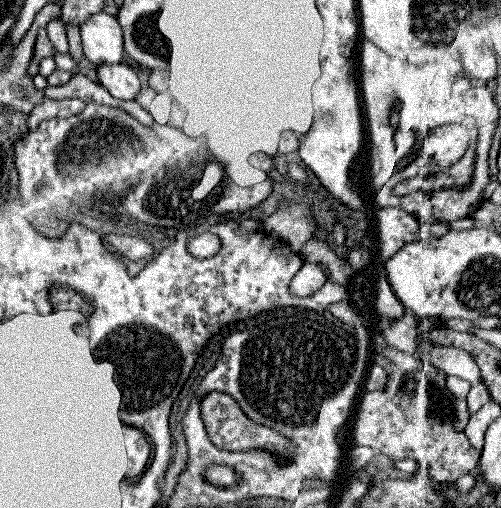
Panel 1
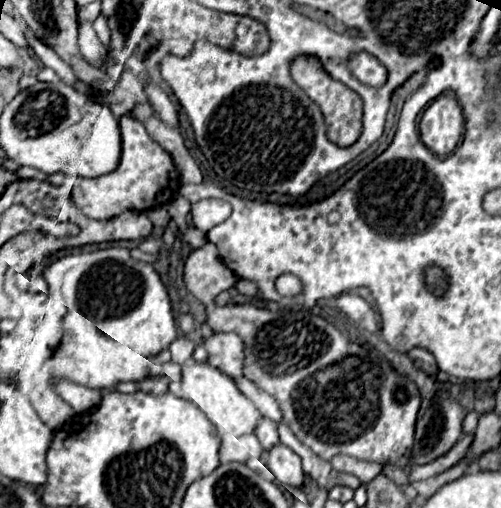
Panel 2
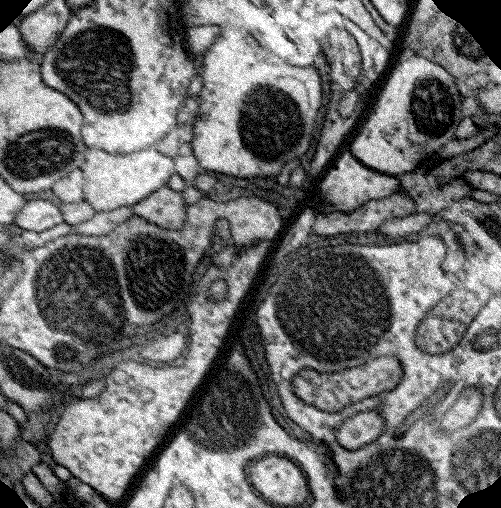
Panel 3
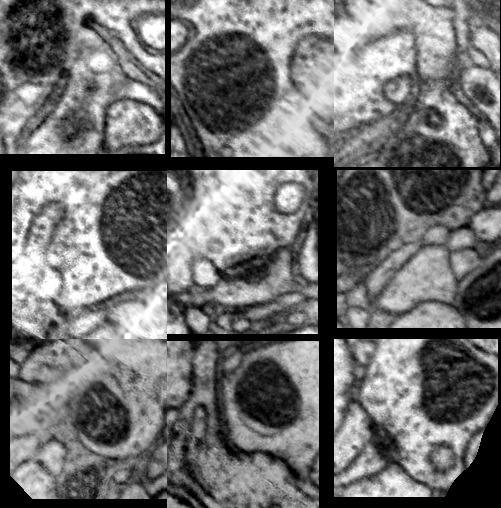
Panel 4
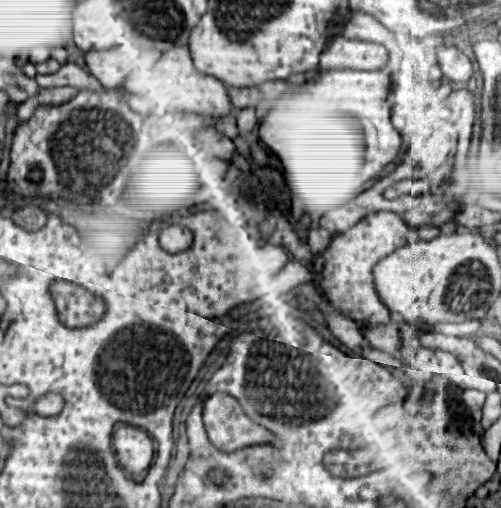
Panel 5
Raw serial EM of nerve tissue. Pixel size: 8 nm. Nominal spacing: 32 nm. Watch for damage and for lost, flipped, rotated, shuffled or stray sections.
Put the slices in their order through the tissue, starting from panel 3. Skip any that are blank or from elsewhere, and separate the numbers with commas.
3, 2, 1, 5, 4

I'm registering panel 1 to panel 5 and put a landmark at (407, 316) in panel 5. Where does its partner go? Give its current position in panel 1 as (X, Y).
(420, 312)

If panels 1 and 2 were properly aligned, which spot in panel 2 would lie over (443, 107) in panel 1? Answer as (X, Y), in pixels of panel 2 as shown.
(29, 311)

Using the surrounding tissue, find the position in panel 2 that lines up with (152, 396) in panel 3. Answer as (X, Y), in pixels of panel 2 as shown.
(407, 304)

